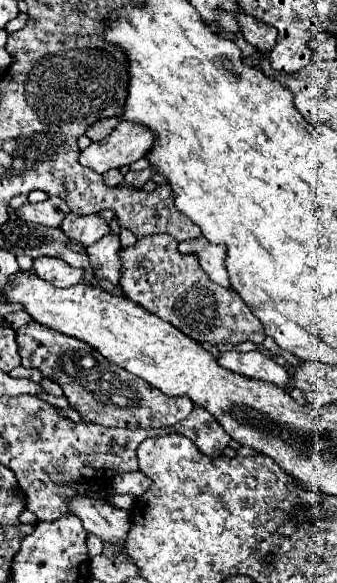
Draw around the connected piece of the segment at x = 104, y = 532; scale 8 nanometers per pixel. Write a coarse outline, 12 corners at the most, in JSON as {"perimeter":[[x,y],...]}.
{"perimeter":[[88,495],[68,501],[88,533],[124,547],[128,511]]}

